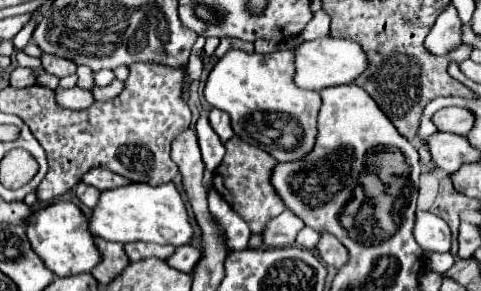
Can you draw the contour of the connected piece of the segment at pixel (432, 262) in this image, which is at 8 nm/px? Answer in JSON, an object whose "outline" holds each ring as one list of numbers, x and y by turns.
{"outline":[[426,252,424,256,426,256,428,268,432,272,438,272,438,274,444,274,454,264,454,256,450,252]]}

